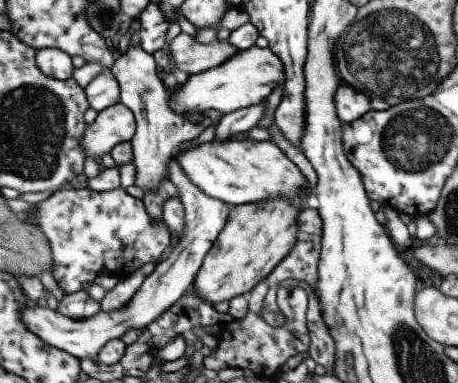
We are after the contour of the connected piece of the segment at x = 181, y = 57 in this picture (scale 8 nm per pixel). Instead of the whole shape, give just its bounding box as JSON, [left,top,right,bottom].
[169,32,239,75]

